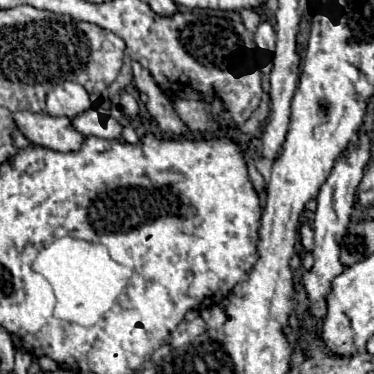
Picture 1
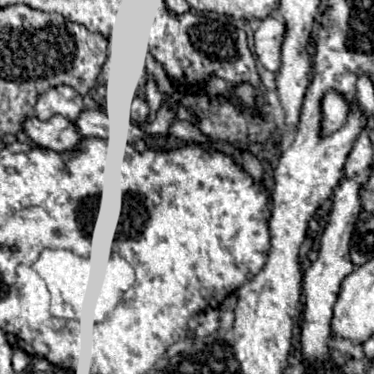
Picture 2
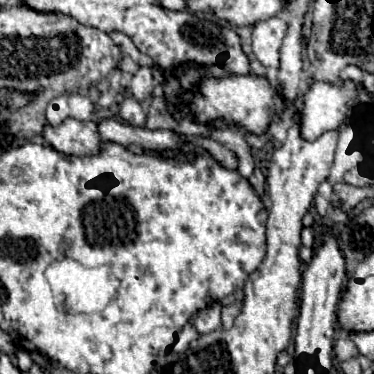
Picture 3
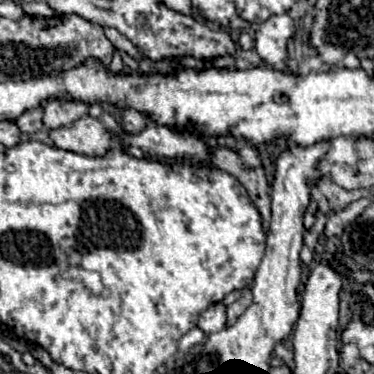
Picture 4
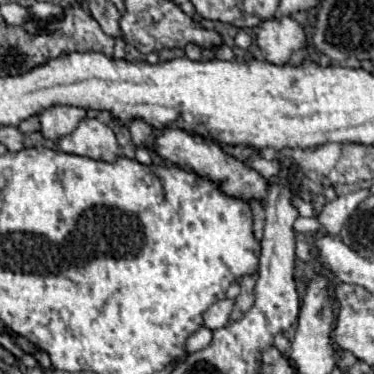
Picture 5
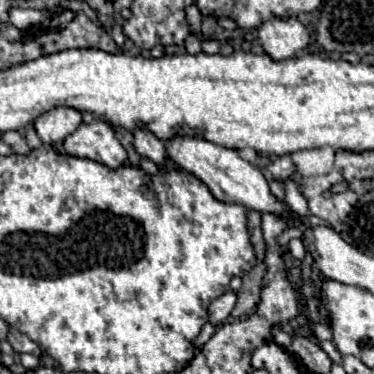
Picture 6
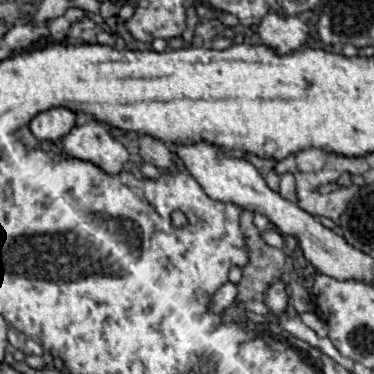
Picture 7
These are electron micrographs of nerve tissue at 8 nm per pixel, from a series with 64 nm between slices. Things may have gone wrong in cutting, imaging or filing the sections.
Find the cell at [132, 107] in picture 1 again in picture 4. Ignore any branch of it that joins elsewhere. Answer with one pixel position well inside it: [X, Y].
[134, 123]

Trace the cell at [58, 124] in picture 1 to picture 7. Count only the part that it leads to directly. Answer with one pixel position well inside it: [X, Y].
[90, 141]

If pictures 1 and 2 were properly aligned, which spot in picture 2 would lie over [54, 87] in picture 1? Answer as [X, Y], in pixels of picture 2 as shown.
[46, 85]

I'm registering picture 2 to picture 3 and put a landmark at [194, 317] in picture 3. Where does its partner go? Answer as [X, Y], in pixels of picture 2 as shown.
[199, 318]

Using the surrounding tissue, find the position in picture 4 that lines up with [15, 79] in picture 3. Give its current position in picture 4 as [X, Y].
[17, 79]

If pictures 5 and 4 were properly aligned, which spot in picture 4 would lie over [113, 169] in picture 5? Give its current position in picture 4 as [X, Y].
[111, 168]

